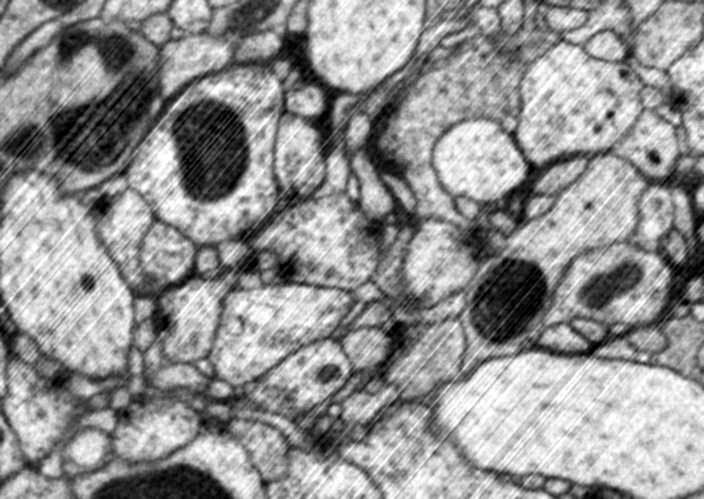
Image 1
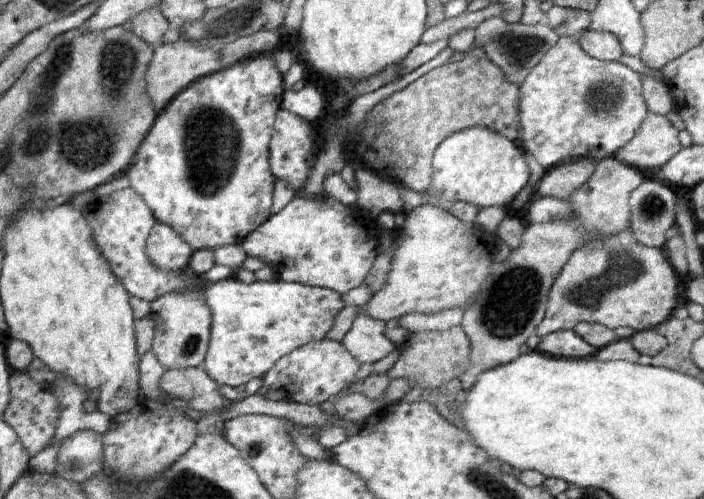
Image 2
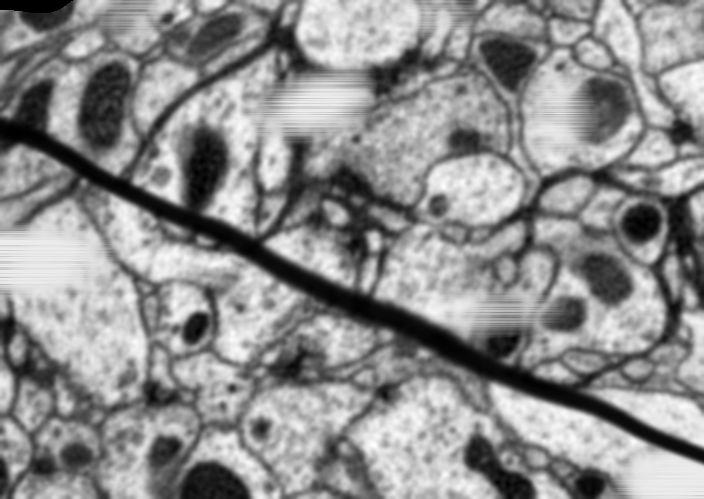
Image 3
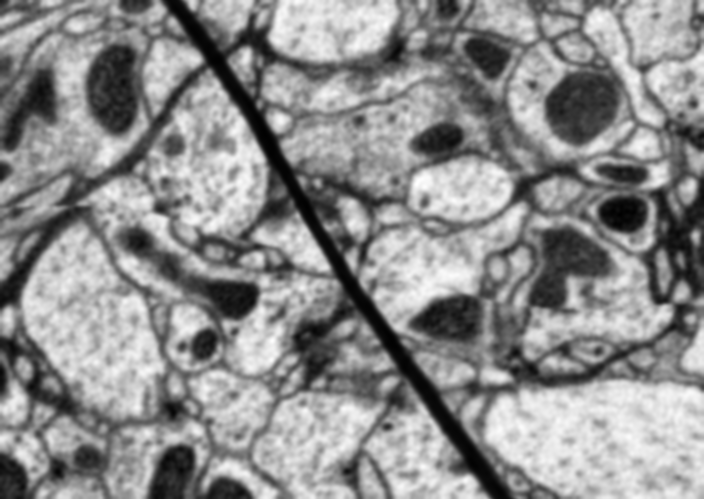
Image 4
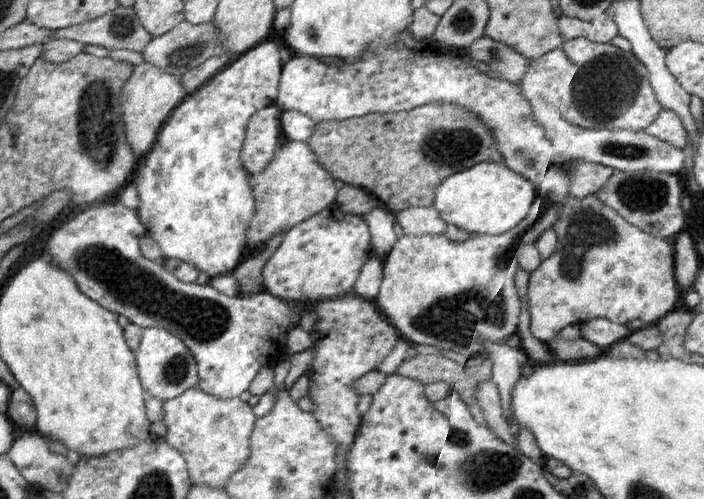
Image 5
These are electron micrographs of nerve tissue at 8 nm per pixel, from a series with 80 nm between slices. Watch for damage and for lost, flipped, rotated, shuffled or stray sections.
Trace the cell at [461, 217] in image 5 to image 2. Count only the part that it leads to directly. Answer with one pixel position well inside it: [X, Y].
[477, 166]

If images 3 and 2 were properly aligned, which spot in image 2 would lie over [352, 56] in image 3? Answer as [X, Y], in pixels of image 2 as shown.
[356, 48]

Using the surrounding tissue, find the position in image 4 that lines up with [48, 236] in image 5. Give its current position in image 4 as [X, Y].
[79, 212]

